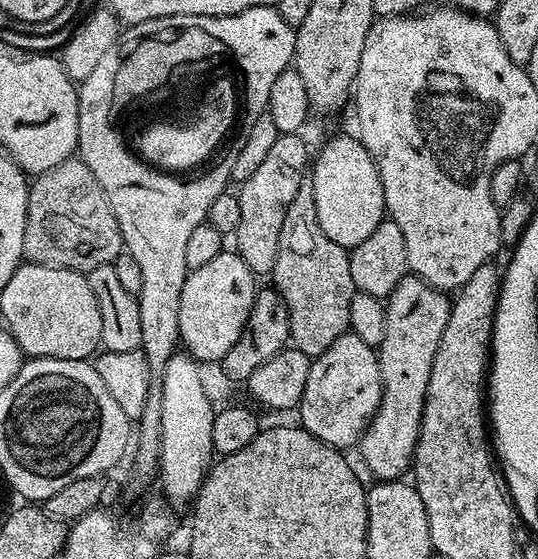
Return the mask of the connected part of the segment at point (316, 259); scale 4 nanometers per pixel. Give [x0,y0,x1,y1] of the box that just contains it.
[272,180,356,360]

